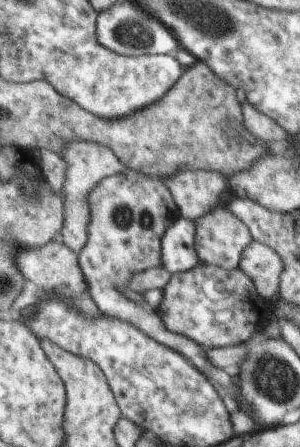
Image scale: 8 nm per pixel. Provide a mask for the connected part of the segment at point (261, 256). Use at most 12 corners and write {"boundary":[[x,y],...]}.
{"boundary":[[252,240],[239,268],[272,305],[279,299],[281,257]]}

